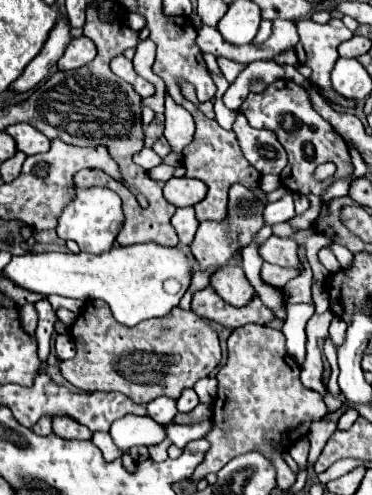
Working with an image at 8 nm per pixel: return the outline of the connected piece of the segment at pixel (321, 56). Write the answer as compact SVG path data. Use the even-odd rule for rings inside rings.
M309 18L299 20L299 22L297 22L297 32L299 32L299 38L301 38L301 40L299 40L299 44L295 46L295 52L297 52L297 56L299 56L299 62L301 62L301 64L307 64L307 66L313 70L313 74L311 74L309 80L311 80L315 86L321 88L321 96L327 98L327 100L335 100L335 102L339 102L339 104L343 104L343 106L355 106L353 100L347 100L347 98L339 96L339 94L331 88L331 84L329 84L329 72L331 72L335 60L339 58L337 46L339 46L341 42L352 38L354 35L353 32L338 18L331 18L327 24L315 24L315 22L311 22Z

